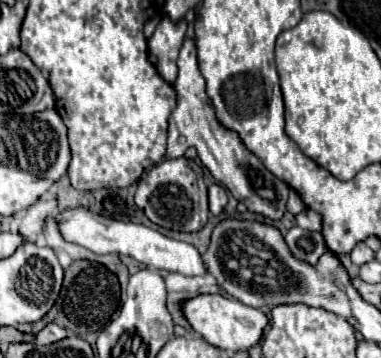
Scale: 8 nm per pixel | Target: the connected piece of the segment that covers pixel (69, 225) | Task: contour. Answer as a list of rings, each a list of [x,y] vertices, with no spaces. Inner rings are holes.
[[[84,207],[78,209],[66,209],[64,213],[58,215],[58,225],[60,225],[60,233],[64,235],[64,239],[68,239],[70,243],[78,243],[94,253],[100,255],[108,255],[108,253],[118,253],[118,255],[130,255],[132,259],[144,263],[150,269],[160,269],[160,271],[176,271],[182,273],[186,277],[204,277],[208,275],[208,269],[204,267],[204,259],[202,253],[184,241],[176,241],[170,237],[164,237],[162,233],[138,225],[138,223],[122,223],[122,221],[114,221],[108,217],[102,217],[98,213],[92,213]]]

